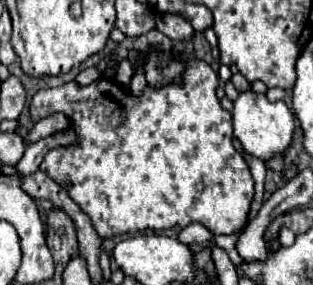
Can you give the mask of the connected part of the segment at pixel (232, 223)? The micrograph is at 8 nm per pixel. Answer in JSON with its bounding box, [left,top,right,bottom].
[31,61,255,239]

